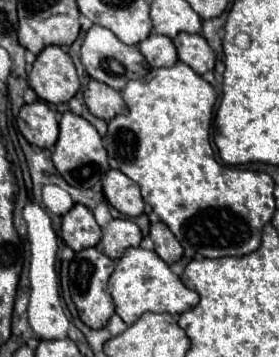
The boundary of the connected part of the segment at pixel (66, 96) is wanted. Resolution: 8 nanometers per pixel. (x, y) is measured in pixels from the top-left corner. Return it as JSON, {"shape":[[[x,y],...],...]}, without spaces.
{"shape":[[[45,47],[33,63],[29,87],[45,103],[67,103],[79,91],[79,77],[71,57],[61,47]]]}

